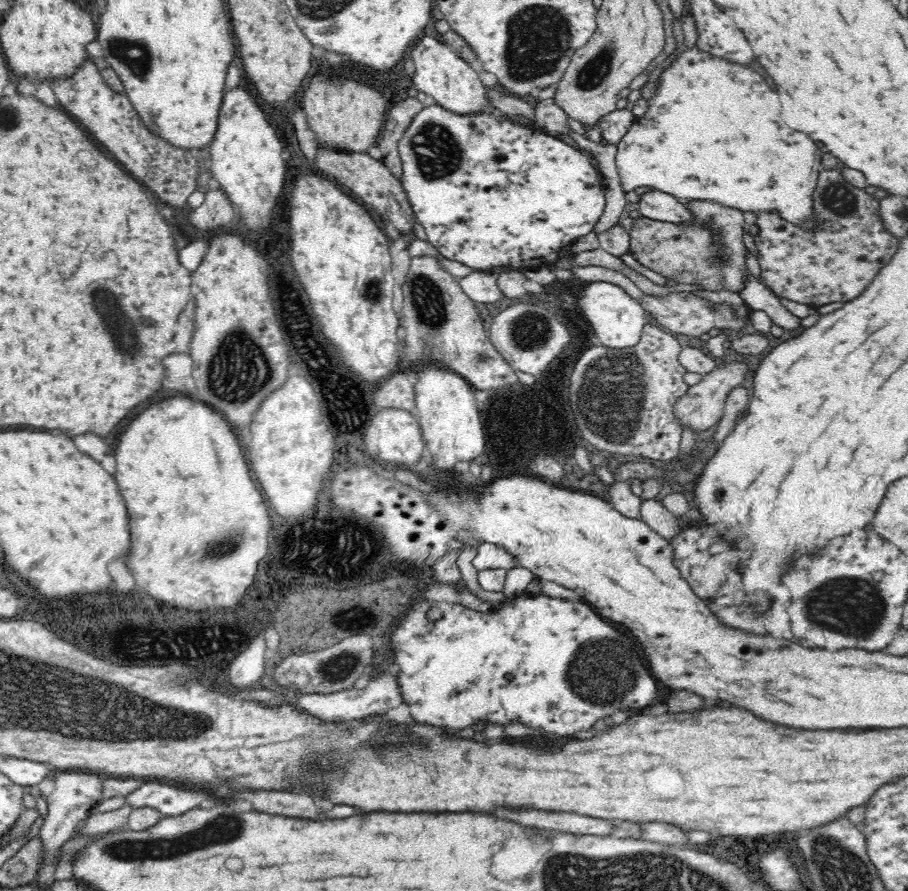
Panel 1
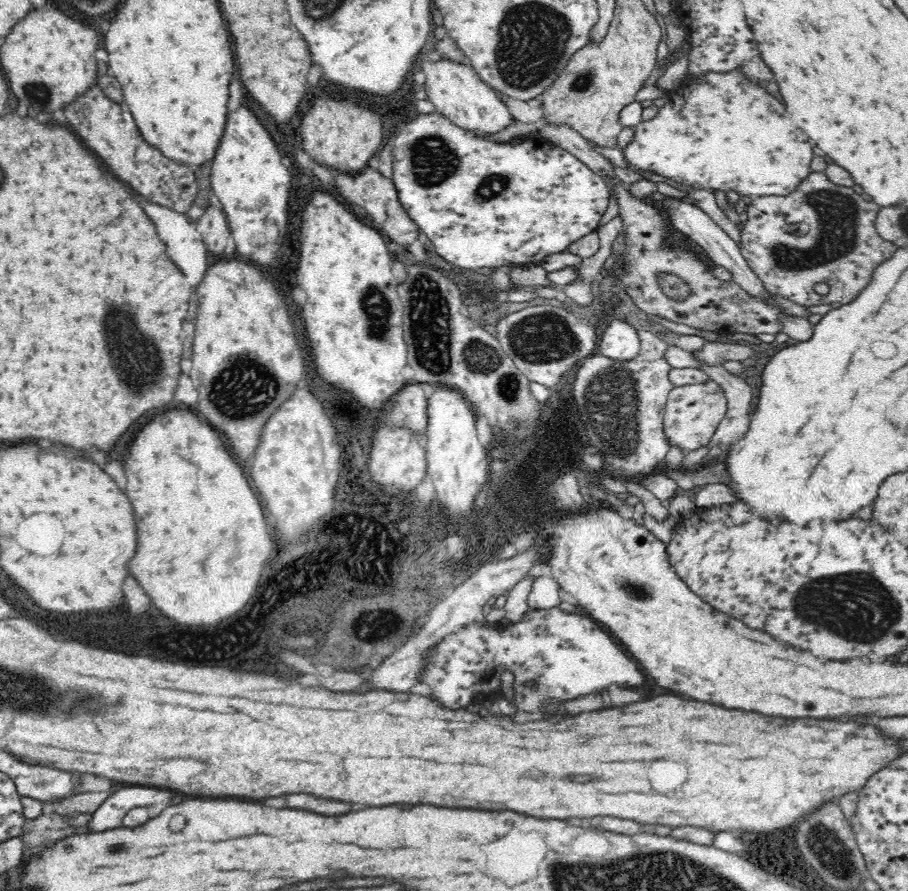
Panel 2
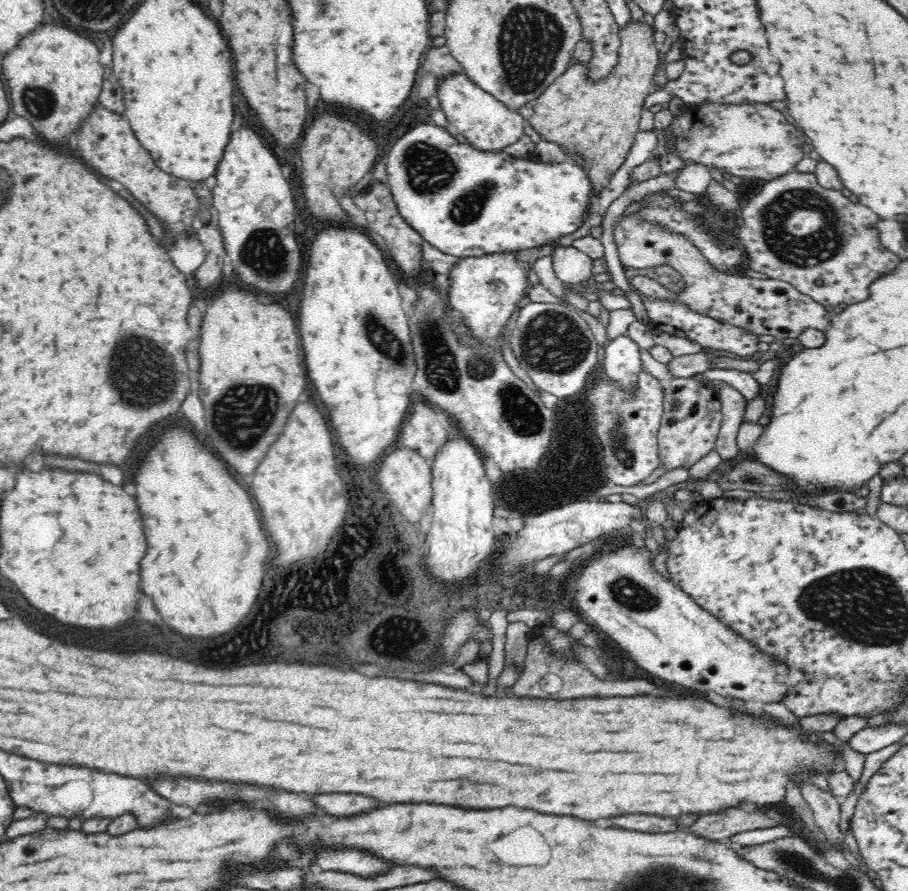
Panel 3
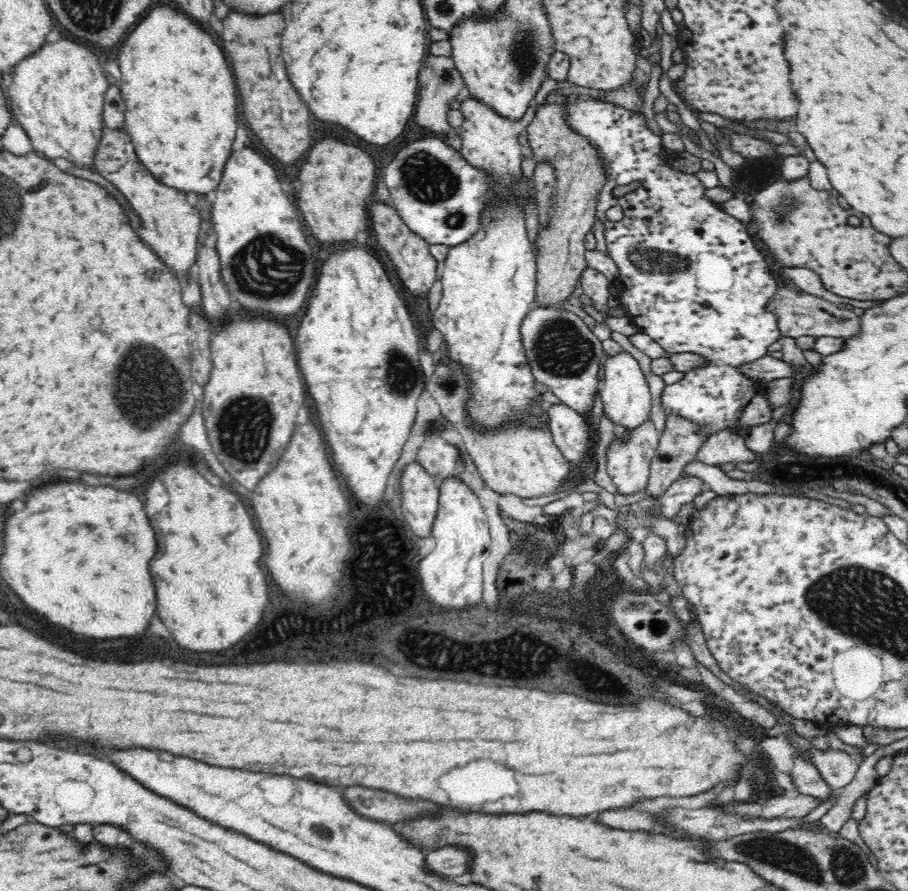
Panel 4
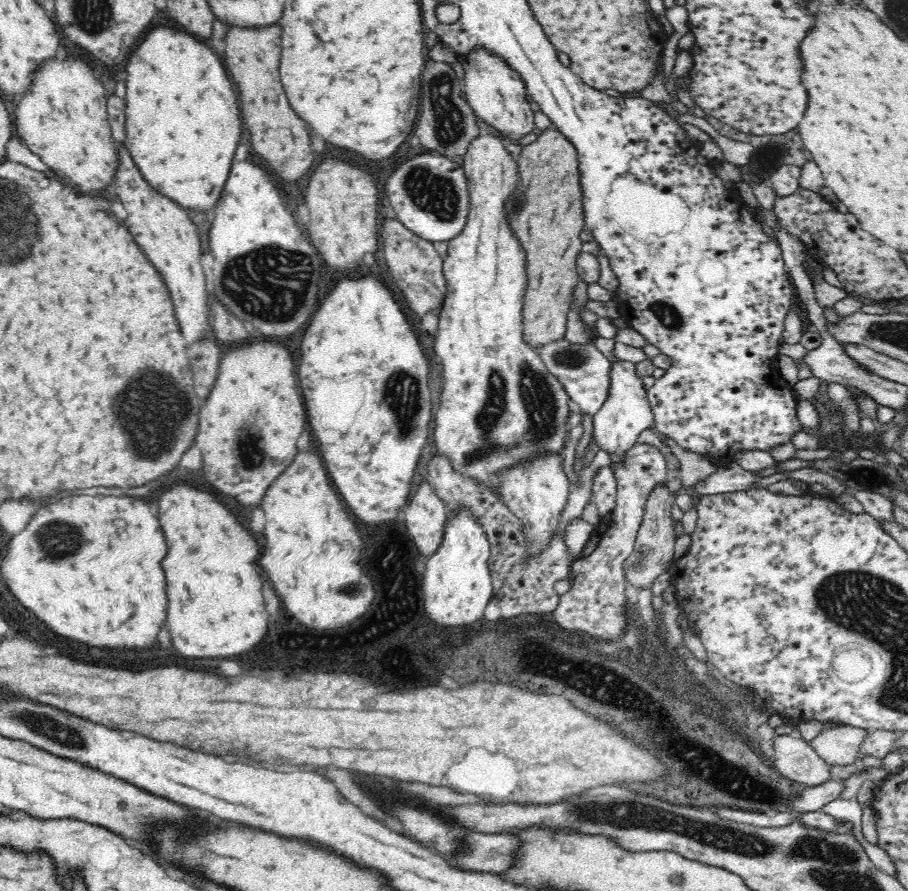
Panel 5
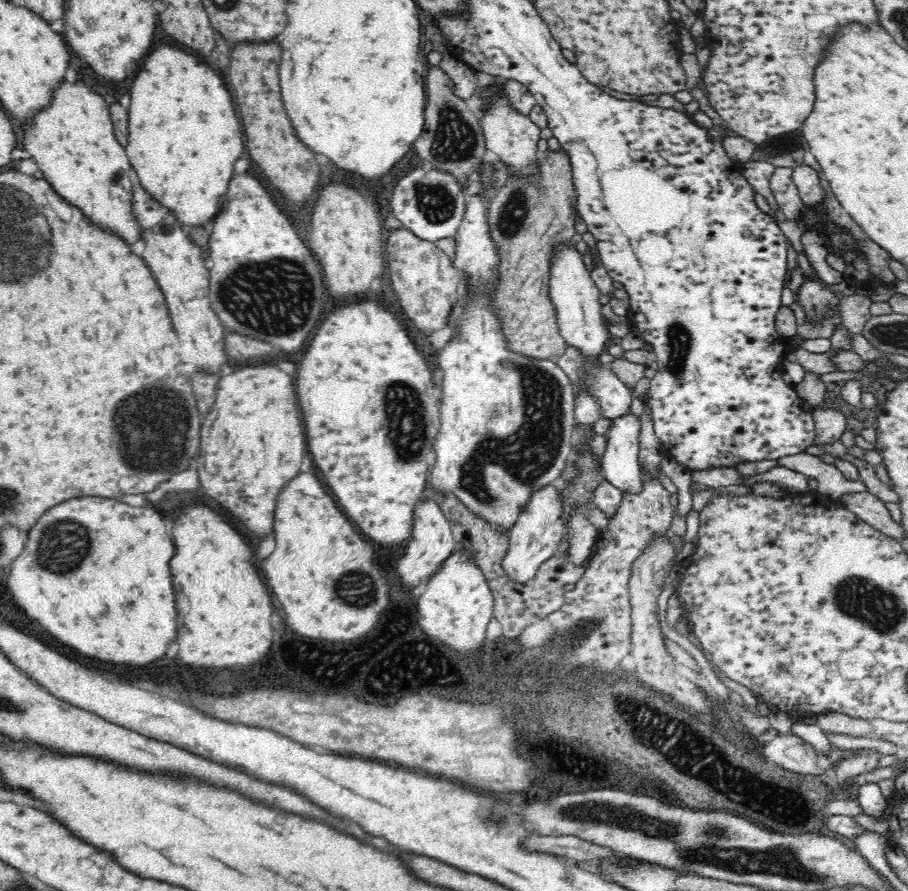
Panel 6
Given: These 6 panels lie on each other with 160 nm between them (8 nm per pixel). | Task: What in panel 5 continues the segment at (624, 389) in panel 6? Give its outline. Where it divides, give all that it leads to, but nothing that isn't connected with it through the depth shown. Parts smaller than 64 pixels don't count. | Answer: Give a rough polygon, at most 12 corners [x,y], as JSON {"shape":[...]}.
{"shape":[[566,339],[538,348],[575,409],[595,415],[609,397],[611,363]]}

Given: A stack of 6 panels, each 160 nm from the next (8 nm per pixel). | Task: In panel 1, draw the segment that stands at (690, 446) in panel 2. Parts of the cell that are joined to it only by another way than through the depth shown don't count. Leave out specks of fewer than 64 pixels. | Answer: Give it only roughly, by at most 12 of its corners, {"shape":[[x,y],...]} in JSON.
{"shape":[[746,365],[715,367],[676,400],[674,417],[702,435],[722,418]]}

